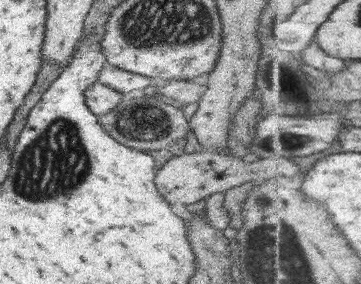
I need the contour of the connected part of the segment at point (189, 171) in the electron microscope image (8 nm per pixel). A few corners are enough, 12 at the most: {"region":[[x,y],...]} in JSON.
{"region":[[206,150],[172,157],[153,182],[186,205],[253,183],[252,161]]}

